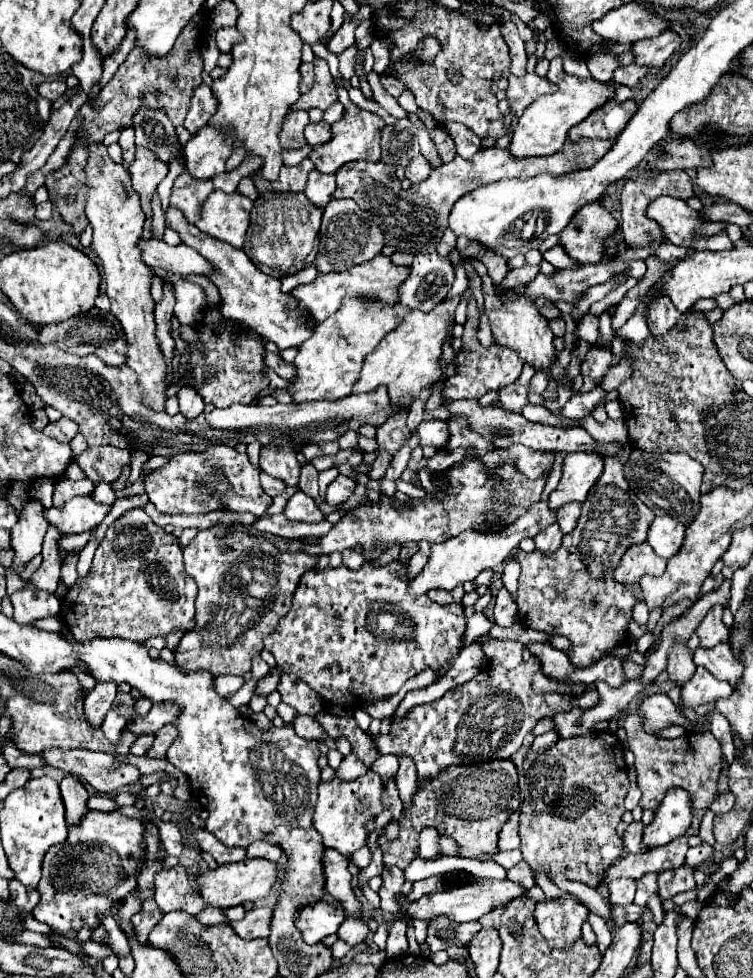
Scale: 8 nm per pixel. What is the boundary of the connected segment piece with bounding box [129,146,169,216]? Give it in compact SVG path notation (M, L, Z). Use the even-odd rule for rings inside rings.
M137 146L135 162L129 166L129 174L133 180L133 190L139 194L141 206L145 214L151 214L151 196L157 190L157 184L167 176L169 166L159 162L149 148Z

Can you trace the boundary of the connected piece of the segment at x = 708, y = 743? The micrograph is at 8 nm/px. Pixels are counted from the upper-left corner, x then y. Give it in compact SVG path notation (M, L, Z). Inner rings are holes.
M627 716L623 728L627 732L627 746L635 756L637 786L643 792L639 806L643 810L655 810L669 788L685 788L691 796L693 810L707 810L711 806L717 798L717 776L721 770L721 746L711 732L687 732L681 738L663 740L647 734L639 716Z

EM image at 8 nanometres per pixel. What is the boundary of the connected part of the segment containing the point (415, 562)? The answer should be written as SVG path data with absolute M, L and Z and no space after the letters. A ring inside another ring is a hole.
M417 552L415 556L411 556L407 567L407 576L410 578L412 573L421 572L427 564L427 560L429 560L429 556L427 556L427 554L423 554L423 552Z

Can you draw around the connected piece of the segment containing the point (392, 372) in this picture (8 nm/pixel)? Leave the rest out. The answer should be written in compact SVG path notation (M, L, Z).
M463 296L447 298L429 312L409 312L403 316L401 324L391 330L381 344L365 358L361 378L353 386L353 394L363 394L385 384L393 402L411 402L423 388L429 388L441 378L441 352L445 342L453 342L451 330L455 326L455 308Z

